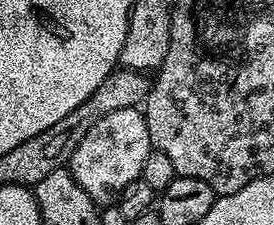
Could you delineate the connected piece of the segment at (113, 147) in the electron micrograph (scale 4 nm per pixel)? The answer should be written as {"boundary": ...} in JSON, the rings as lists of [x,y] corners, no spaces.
{"boundary":[[[139,107],[117,109],[117,113],[109,113],[109,117],[101,117],[85,137],[81,137],[81,145],[71,155],[69,170],[72,177],[89,193],[89,197],[97,205],[111,205],[119,198],[119,194],[129,185],[129,181],[140,178],[145,169],[145,157],[153,150],[147,116]]]}

